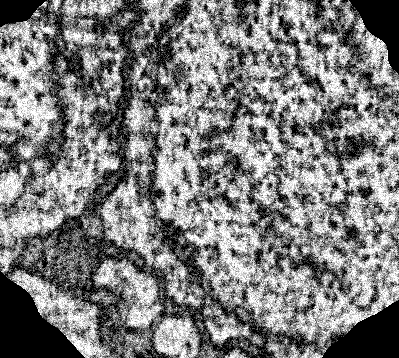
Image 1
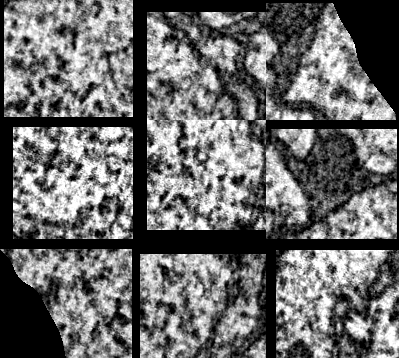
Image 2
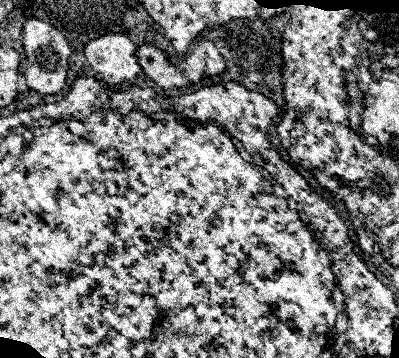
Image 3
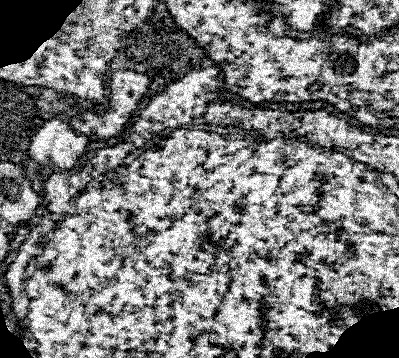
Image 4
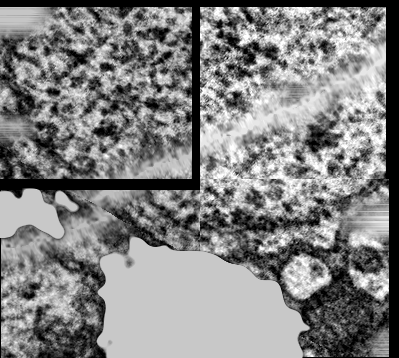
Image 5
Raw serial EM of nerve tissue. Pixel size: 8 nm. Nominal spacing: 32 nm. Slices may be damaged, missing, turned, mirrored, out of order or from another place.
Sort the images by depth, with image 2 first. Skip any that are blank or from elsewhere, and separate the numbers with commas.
2, 4, 3, 5, 1

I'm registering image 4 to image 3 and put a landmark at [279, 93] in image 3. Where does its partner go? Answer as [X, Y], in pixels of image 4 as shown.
[203, 61]

